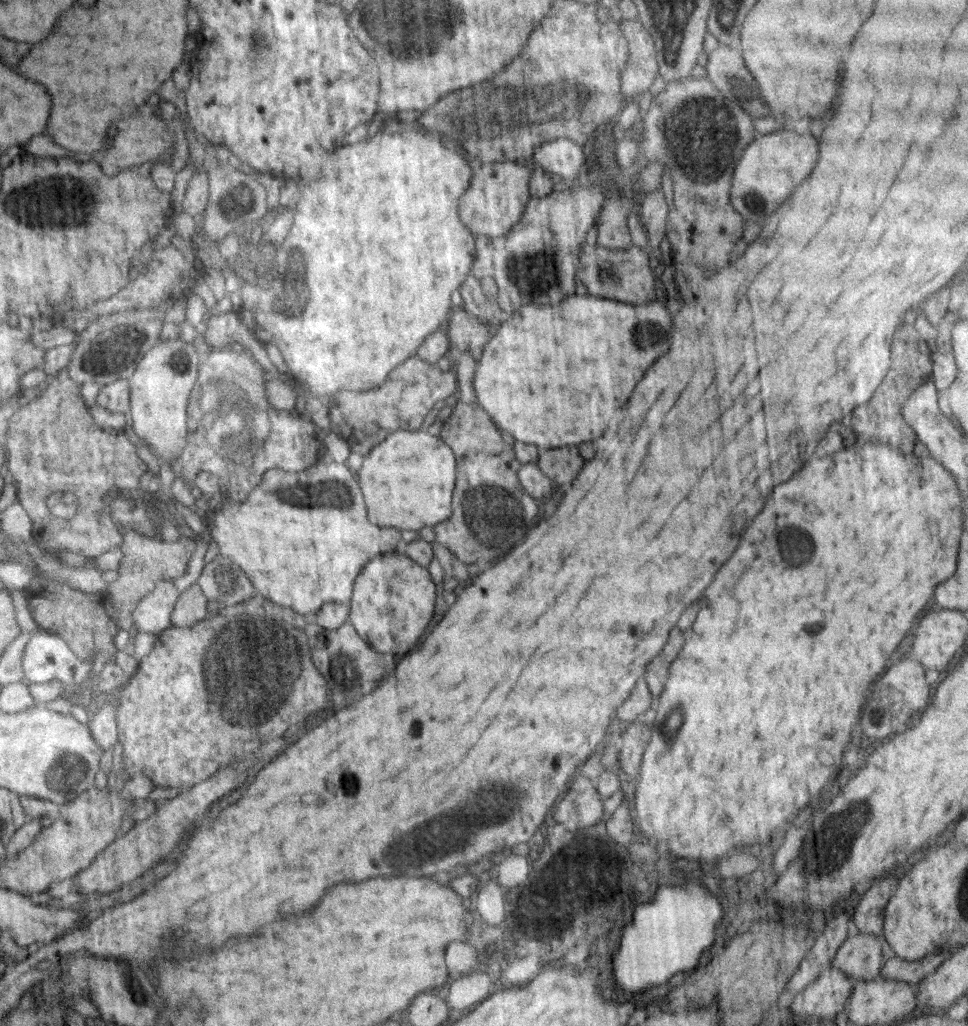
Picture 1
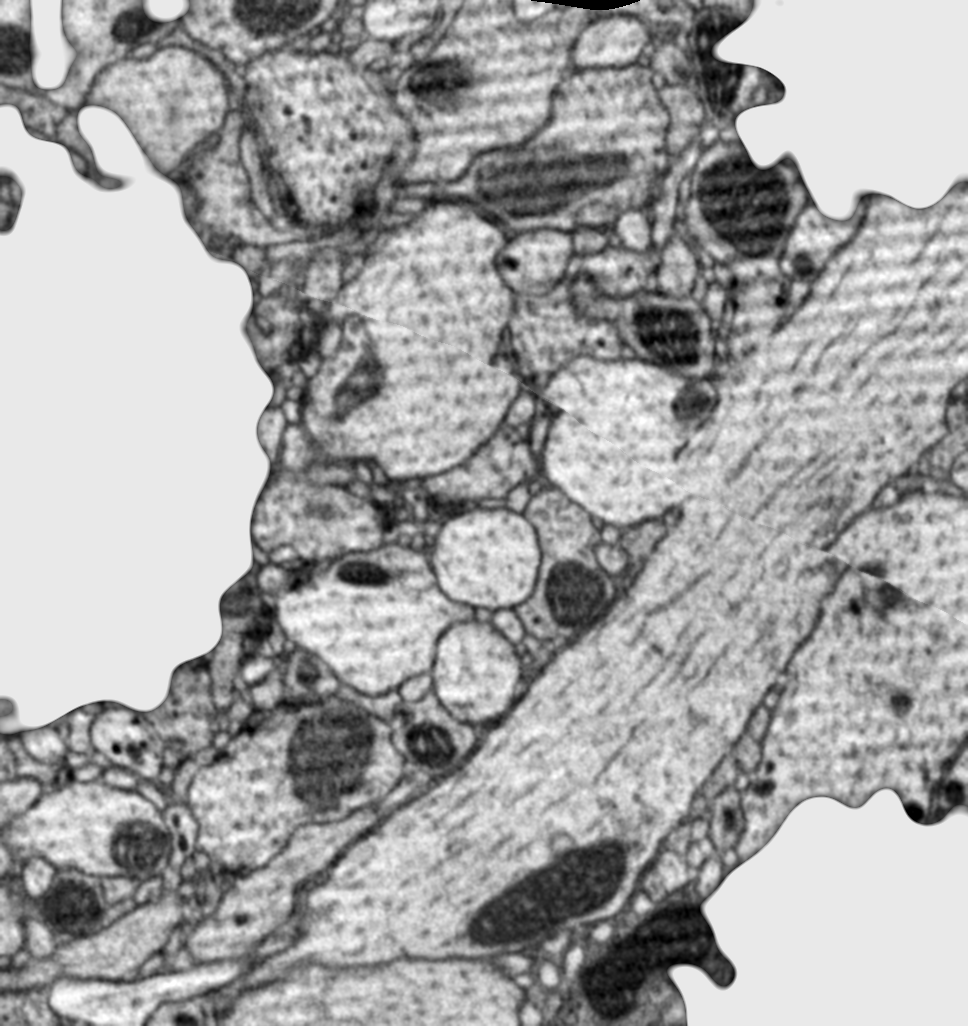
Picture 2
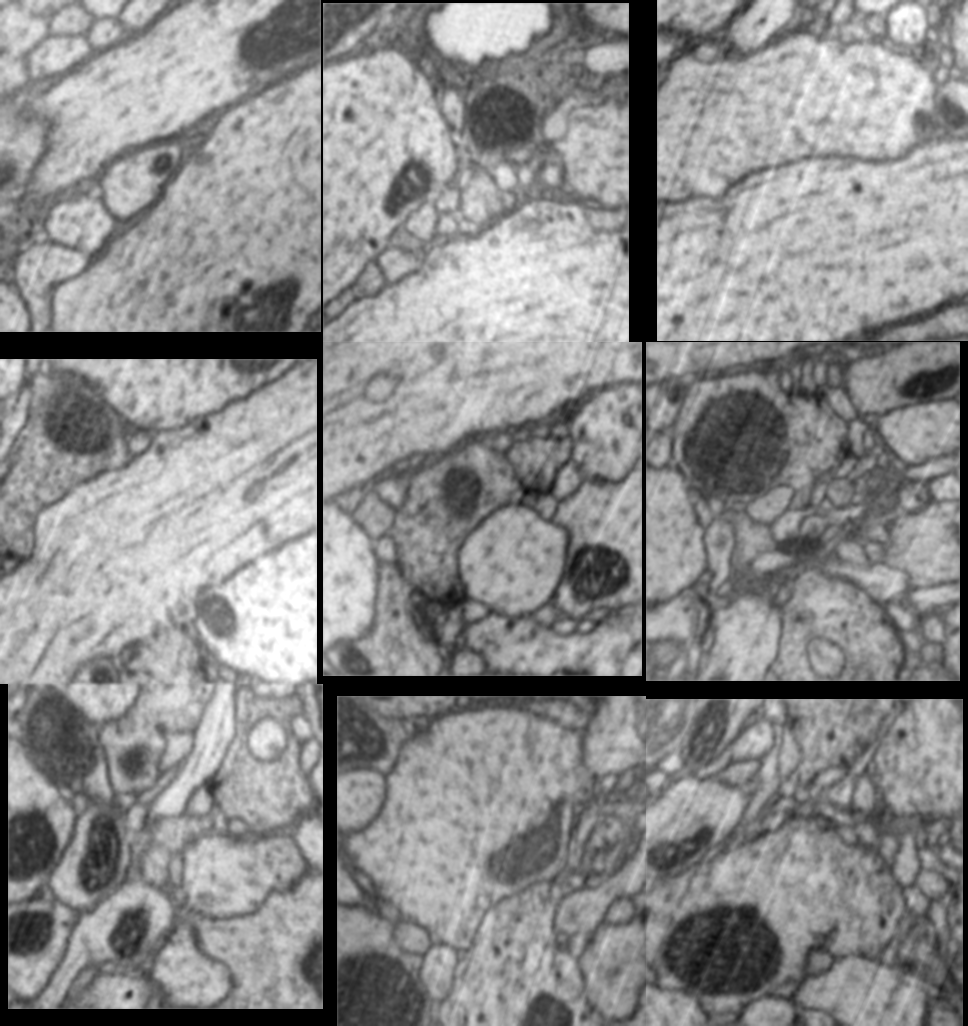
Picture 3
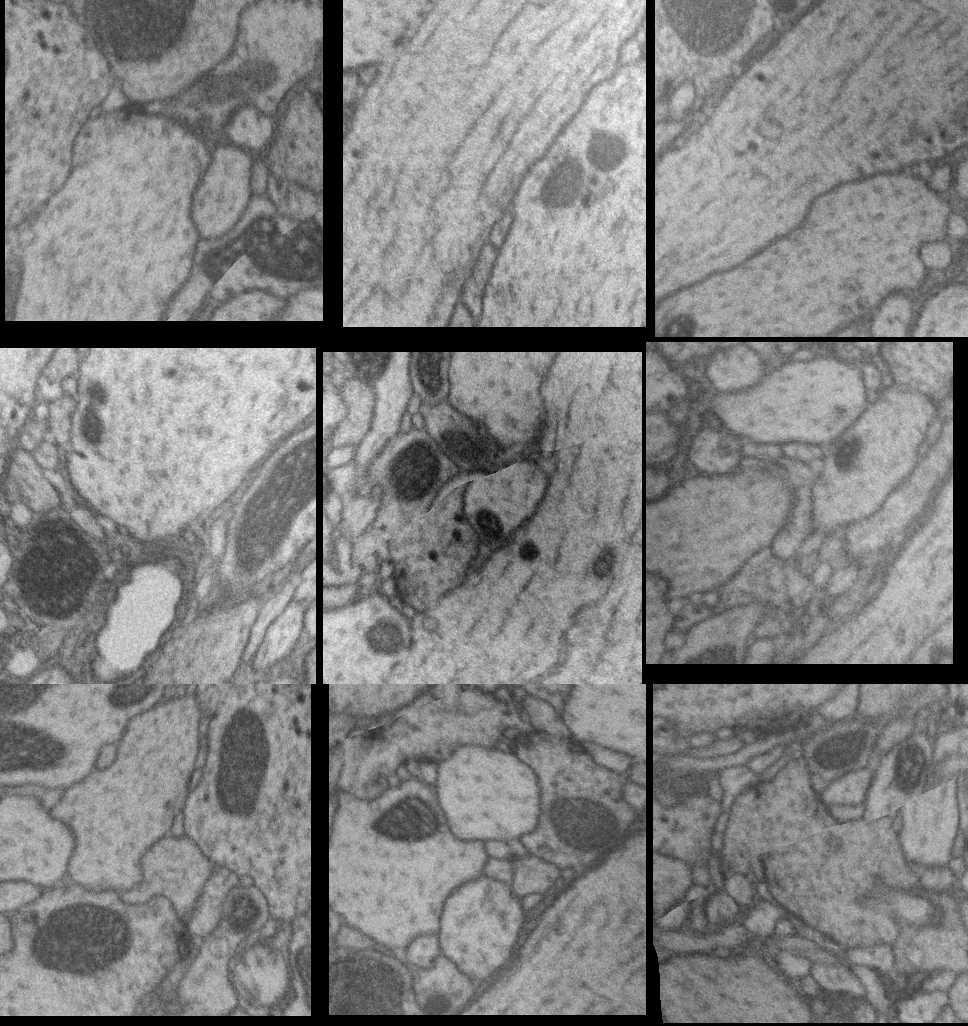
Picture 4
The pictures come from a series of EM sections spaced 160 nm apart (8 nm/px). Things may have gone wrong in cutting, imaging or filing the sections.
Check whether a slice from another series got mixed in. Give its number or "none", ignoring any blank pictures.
none

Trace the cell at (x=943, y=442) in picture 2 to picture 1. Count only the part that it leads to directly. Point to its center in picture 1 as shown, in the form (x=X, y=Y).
(x=880, y=420)

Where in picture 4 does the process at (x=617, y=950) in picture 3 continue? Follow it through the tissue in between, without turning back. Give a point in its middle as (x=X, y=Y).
(x=171, y=867)

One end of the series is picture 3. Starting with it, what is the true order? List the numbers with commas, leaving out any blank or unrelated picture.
3, 4, 1, 2

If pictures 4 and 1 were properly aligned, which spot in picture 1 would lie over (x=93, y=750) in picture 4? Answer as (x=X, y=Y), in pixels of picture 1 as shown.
(x=87, y=3)

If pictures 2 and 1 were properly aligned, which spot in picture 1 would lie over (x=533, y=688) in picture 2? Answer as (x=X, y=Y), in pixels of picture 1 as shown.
(x=444, y=609)

